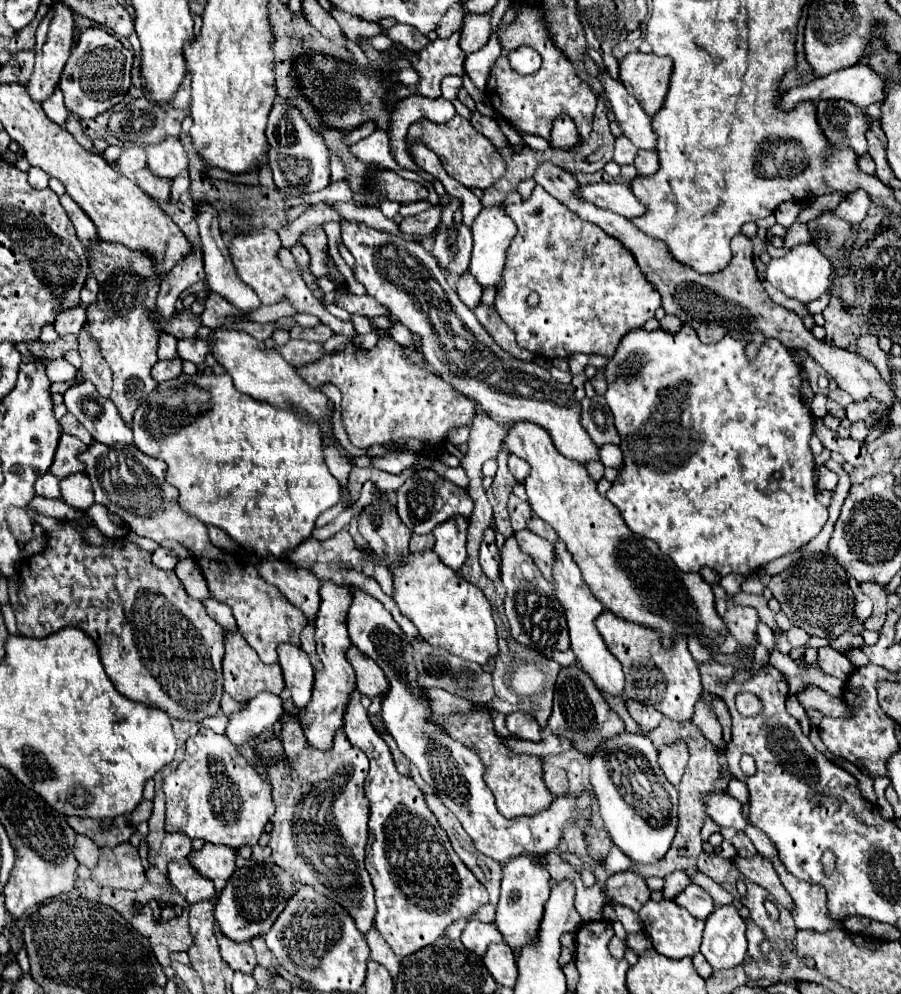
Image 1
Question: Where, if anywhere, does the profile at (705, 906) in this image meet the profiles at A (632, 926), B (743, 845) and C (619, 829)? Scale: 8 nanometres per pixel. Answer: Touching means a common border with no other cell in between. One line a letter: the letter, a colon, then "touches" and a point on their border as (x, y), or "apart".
A: apart
B: apart
C: apart

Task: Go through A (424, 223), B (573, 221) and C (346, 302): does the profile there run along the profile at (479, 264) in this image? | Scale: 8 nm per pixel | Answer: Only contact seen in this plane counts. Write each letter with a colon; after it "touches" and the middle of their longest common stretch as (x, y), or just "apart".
A: apart
B: touches (510, 243)
C: apart

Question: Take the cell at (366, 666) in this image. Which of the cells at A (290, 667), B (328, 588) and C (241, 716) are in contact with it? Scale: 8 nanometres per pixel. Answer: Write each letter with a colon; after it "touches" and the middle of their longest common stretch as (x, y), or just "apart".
A: apart
B: touches (351, 666)
C: apart

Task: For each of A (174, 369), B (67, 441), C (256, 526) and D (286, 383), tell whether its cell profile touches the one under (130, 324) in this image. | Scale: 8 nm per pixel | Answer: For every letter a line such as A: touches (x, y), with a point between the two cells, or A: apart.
A: touches (151, 374)
B: apart
C: touches (142, 403)
D: touches (186, 337)

